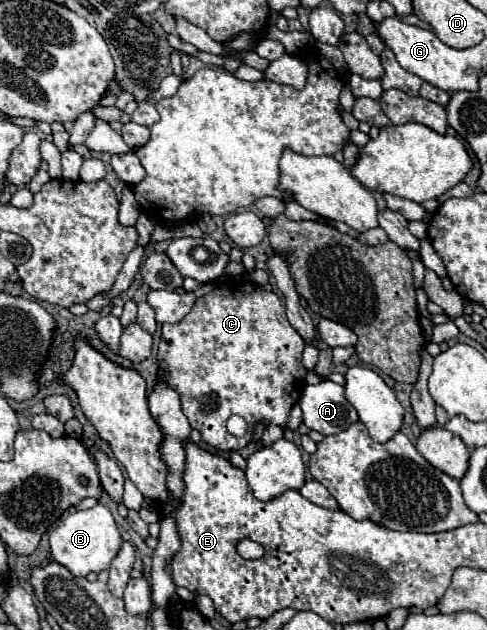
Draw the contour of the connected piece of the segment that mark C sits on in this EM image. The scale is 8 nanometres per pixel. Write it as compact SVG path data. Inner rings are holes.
M232 280L232 282L226 282L226 286L216 286L212 292L200 296L192 310L184 316L182 322L178 324L162 324L162 340L160 340L160 346L158 346L158 362L162 364L162 368L166 368L166 380L168 384L180 394L180 400L182 400L182 410L186 414L186 418L190 420L190 426L196 428L200 434L202 434L202 440L208 442L210 446L216 446L218 450L240 450L244 448L250 440L252 440L252 428L254 424L260 420L264 422L266 426L268 424L278 424L282 428L286 428L286 420L290 416L290 410L292 406L300 400L302 396L302 390L306 388L306 368L302 366L302 352L304 352L304 340L300 338L300 334L288 324L286 320L286 308L284 308L284 298L280 298L278 294L274 292L268 292L264 290L262 286L250 282L250 280ZM232 414L238 414L242 416L246 422L248 422L248 432L242 436L242 438L236 438L232 436L228 430L226 430L226 420L232 416Z

